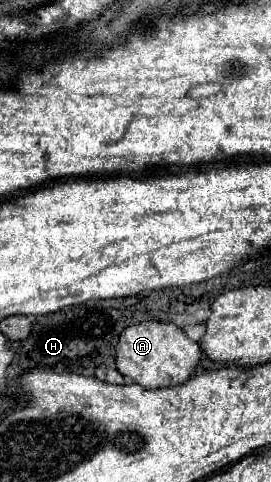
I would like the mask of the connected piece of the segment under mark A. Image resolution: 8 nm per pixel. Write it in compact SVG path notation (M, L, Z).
M141 322L129 326L119 336L117 370L143 388L169 388L187 382L201 360L201 348L181 328L165 322Z

